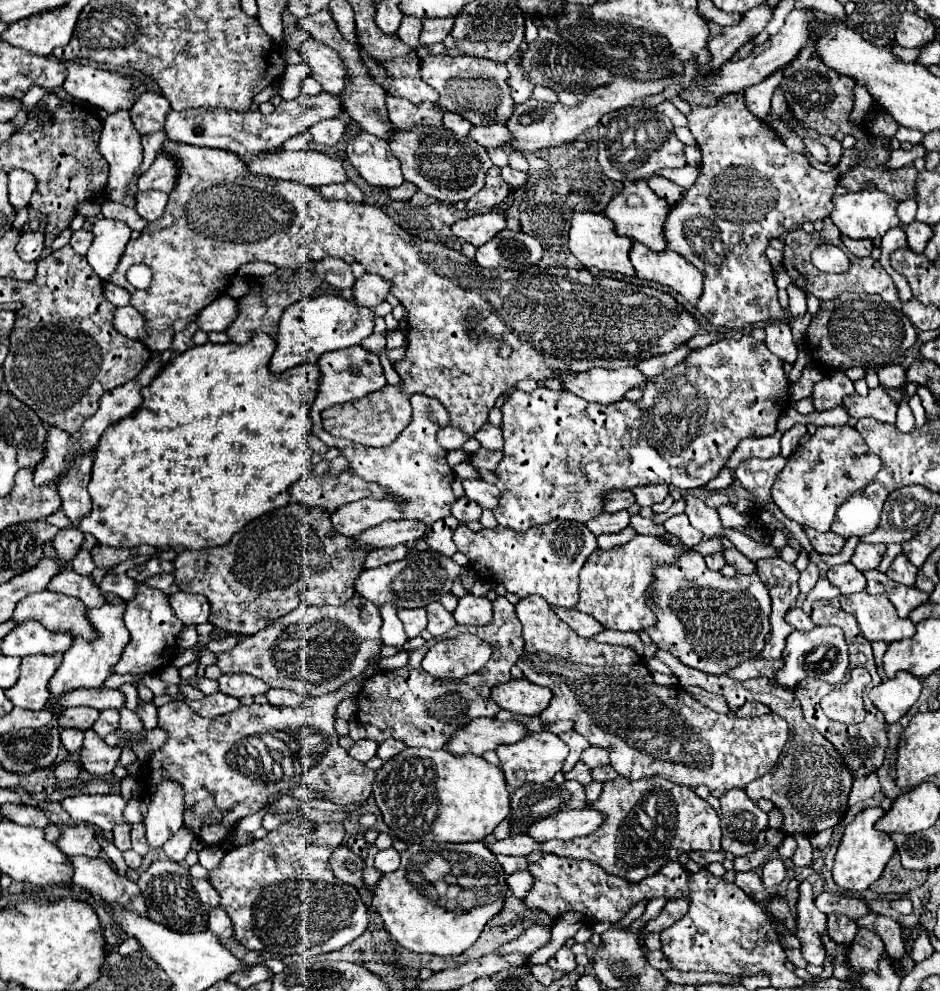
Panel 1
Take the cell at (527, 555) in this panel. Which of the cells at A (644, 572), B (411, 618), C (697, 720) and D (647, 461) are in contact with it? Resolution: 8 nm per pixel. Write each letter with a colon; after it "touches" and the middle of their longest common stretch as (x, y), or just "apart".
A: touches (579, 576)
B: apart
C: touches (537, 595)
D: touches (541, 524)

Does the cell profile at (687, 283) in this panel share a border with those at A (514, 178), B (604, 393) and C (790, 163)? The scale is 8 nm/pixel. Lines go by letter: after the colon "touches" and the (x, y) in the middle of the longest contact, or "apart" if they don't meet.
A: apart
B: apart
C: touches (693, 265)

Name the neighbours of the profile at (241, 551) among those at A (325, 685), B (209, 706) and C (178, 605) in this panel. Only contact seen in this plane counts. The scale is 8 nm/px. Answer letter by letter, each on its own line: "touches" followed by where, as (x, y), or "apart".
A: touches (328, 604)
B: apart
C: touches (204, 598)

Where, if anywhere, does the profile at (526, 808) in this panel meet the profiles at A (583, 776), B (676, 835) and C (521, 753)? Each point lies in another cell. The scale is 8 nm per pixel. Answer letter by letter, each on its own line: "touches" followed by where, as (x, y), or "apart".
A: touches (576, 781)
B: touches (520, 834)
C: touches (531, 782)

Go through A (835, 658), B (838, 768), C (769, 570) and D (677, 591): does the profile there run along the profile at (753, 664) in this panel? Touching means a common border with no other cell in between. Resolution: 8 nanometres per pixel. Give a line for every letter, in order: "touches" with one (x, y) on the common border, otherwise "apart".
A: touches (778, 669)
B: touches (751, 678)
C: touches (769, 658)
D: touches (741, 663)

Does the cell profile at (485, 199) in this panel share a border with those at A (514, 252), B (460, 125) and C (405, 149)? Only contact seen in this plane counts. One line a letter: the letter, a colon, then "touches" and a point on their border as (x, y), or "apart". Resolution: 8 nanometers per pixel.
A: apart
B: apart
C: touches (483, 184)

